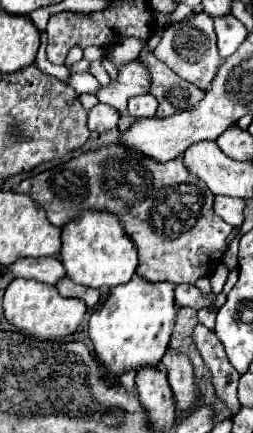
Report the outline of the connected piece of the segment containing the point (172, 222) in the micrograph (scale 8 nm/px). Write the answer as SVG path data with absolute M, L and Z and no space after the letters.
M115 143L101 147L95 153L73 157L71 161L57 165L49 171L43 171L35 177L23 179L17 187L17 193L27 193L37 205L47 211L47 219L55 227L67 225L71 219L77 219L85 209L97 209L113 213L125 227L127 235L139 249L139 267L137 273L149 281L171 281L171 283L195 283L199 277L207 277L221 263L221 257L227 249L227 235L231 233L231 225L223 223L219 215L213 211L213 193L207 185L185 171L181 159L173 159L167 163L155 163L151 159L143 159L141 153L123 149Z

